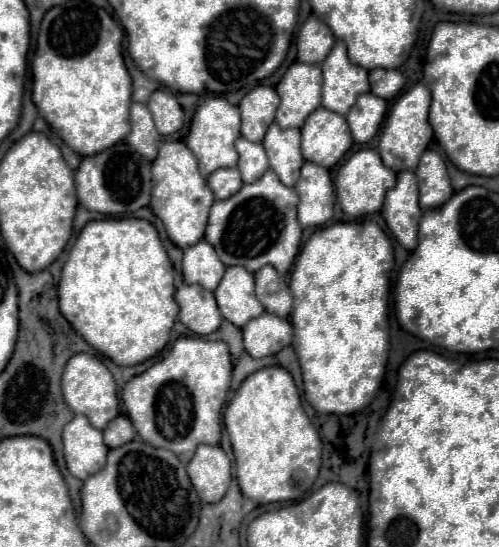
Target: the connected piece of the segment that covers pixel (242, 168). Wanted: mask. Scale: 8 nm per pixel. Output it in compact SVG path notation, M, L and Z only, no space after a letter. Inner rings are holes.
M237 138L235 148L239 152L239 157L237 154L237 163L239 158L237 168L243 176L243 182L249 184L249 182L259 180L259 176L263 176L263 172L269 168L263 144L255 144L255 142L249 142L245 138Z

